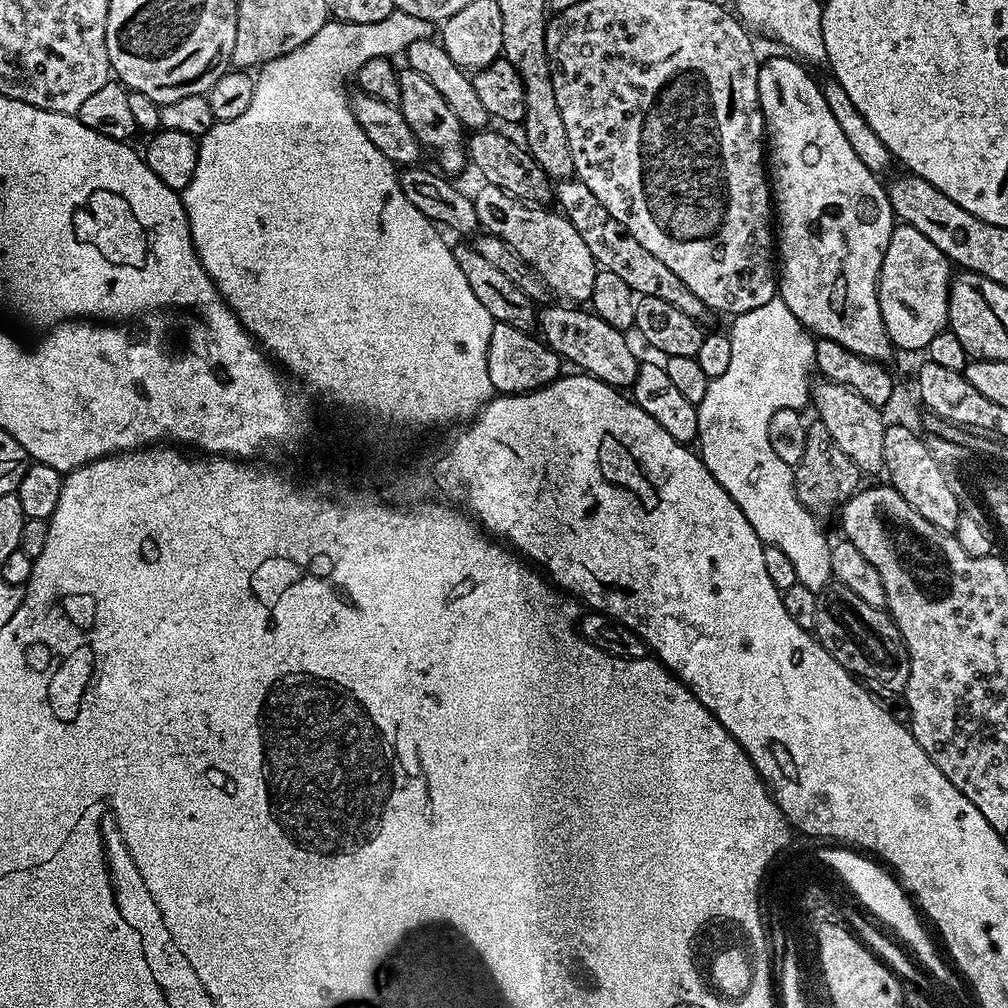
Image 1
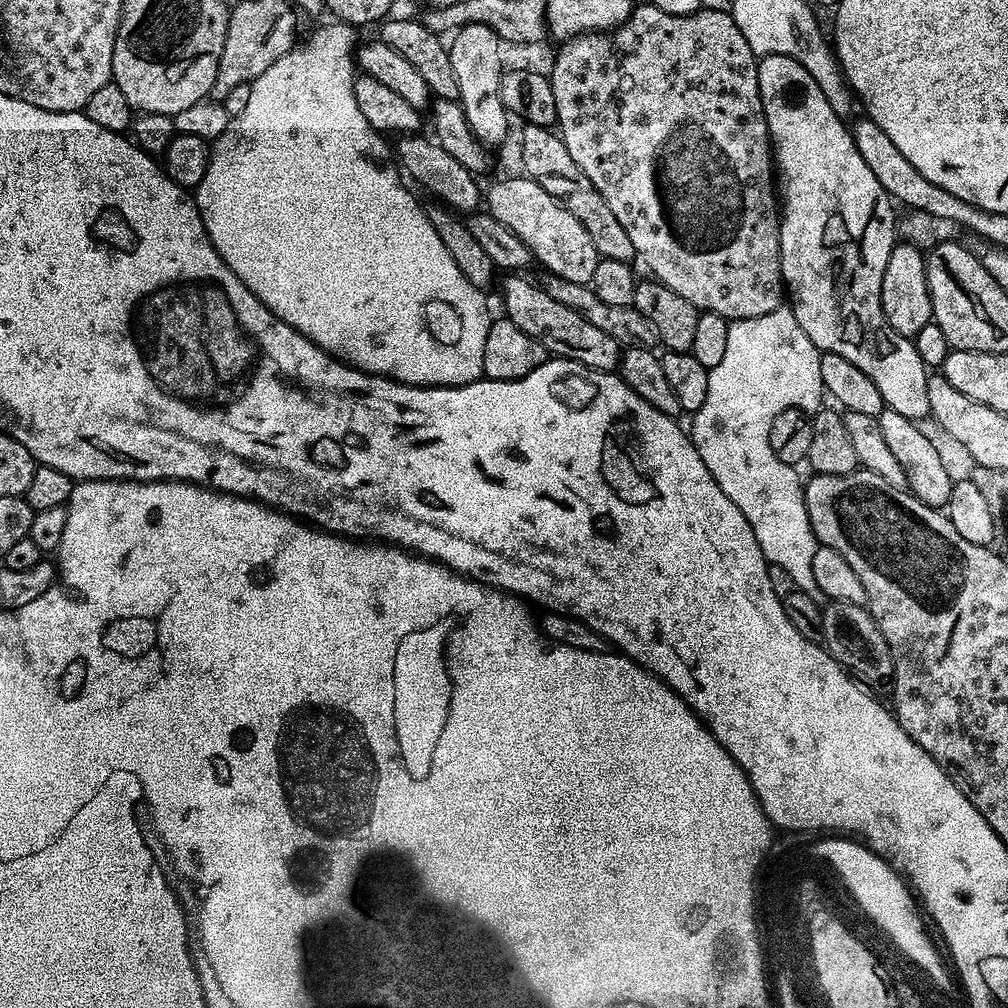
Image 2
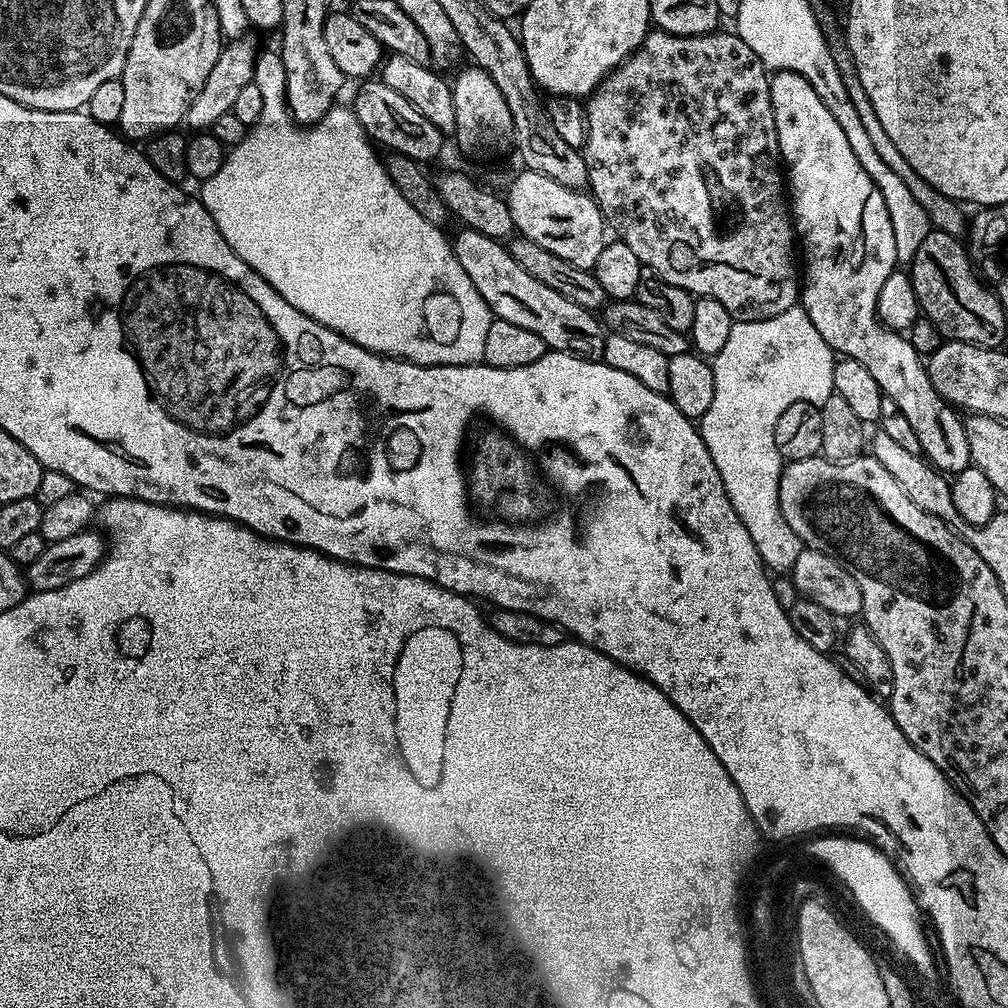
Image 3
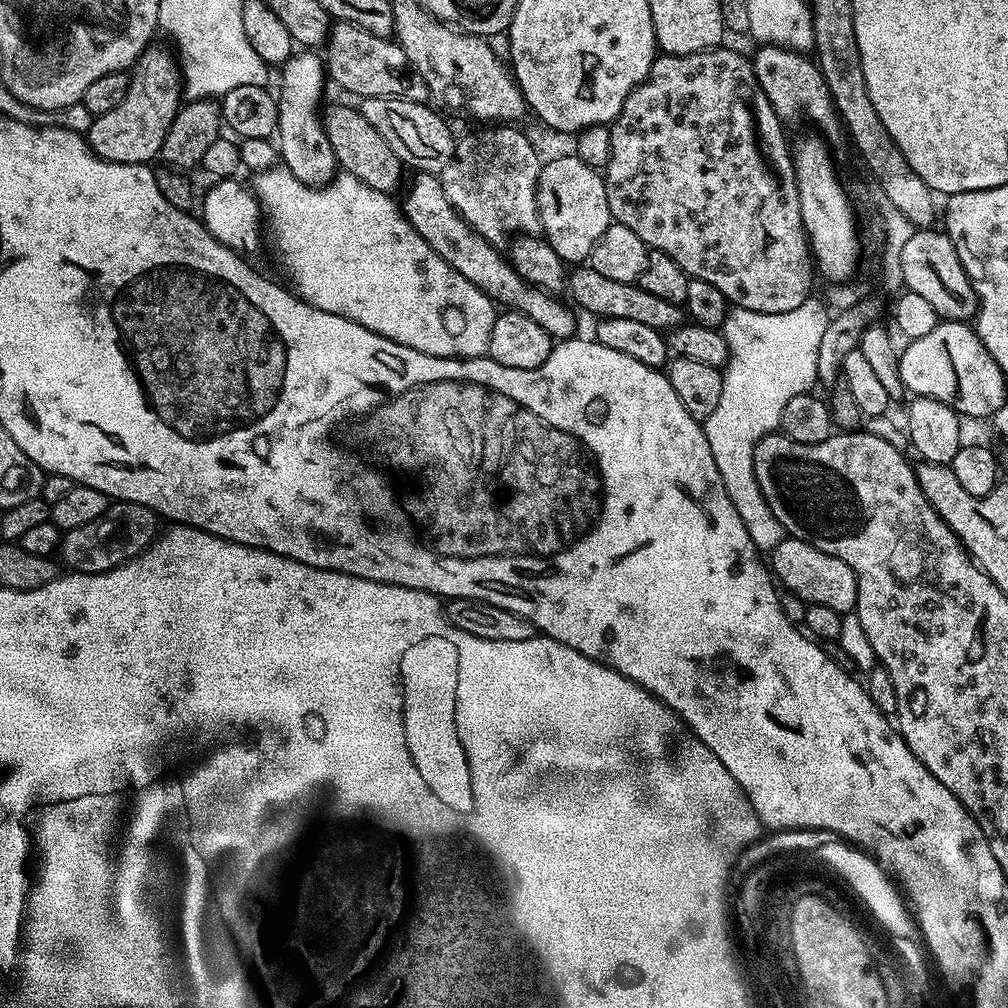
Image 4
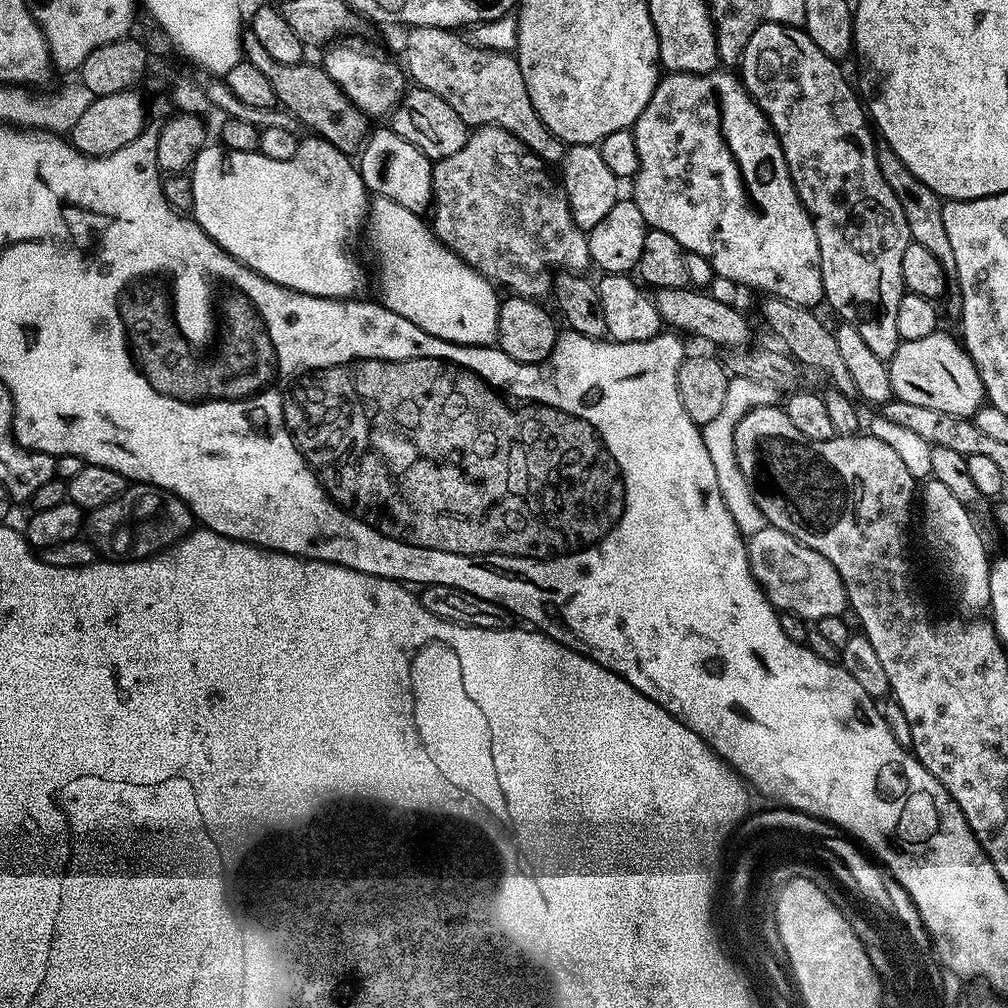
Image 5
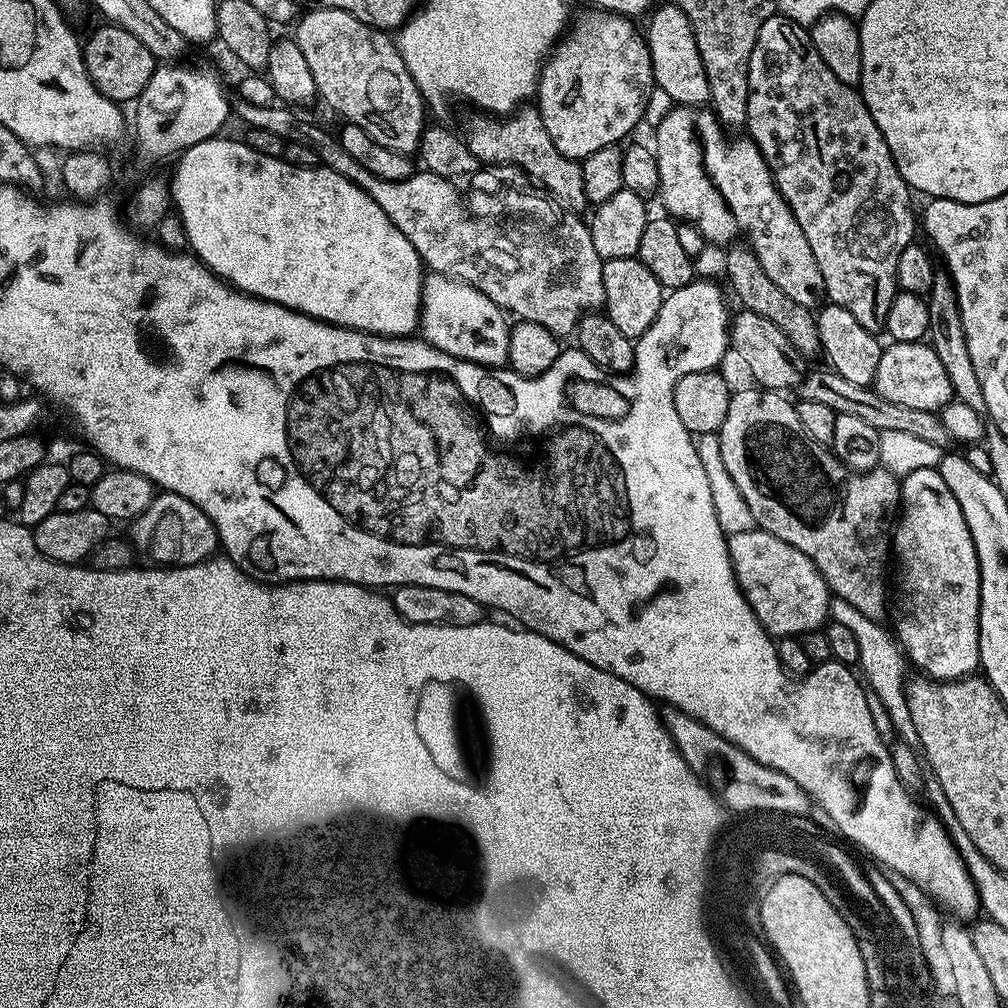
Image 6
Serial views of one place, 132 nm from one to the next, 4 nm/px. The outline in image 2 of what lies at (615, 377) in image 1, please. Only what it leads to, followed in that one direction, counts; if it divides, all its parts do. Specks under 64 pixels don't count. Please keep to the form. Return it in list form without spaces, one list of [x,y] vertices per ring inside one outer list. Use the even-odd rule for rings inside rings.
[[[508,274],[504,278],[504,312],[503,315],[514,322],[526,334],[541,340],[553,357],[578,362],[581,369],[593,372],[610,372],[619,365],[622,346],[610,338],[610,334],[602,334],[598,326],[586,322],[582,314],[574,314],[562,302],[554,302],[550,294],[546,294],[539,283],[531,284],[524,274]]]

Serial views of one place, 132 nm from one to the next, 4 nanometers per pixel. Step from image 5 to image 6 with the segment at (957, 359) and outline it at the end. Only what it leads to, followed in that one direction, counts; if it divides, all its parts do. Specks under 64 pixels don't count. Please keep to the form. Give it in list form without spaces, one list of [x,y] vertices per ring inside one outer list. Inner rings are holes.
[[[895,342],[889,343],[880,353],[878,370],[874,381],[874,389],[887,402],[899,406],[908,406],[915,410],[939,413],[941,408],[952,403],[954,397],[950,378],[946,378],[946,370],[942,362],[938,362],[938,354],[934,354],[931,343]]]

